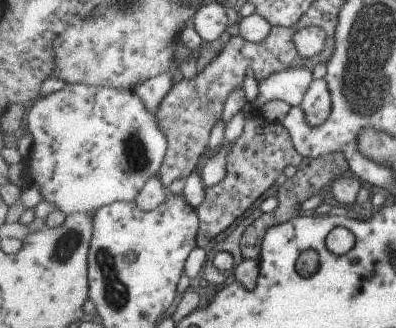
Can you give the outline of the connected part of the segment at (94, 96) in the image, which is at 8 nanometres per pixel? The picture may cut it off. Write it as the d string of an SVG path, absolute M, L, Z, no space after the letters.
M67 84L64 89L55 91L48 95L42 95L28 108L28 121L24 127L33 138L34 147L30 147L29 153L29 173L31 181L35 181L43 195L43 200L54 203L55 209L63 211L65 214L89 214L92 215L101 207L116 202L132 202L145 189L146 182L151 177L158 176L162 164L165 162L166 154L169 149L169 143L166 136L159 128L159 118L157 113L150 112L143 104L140 96L134 89L118 89L108 86L91 86L86 84Z

